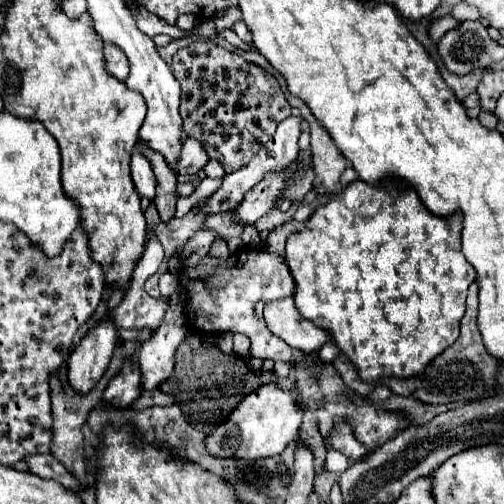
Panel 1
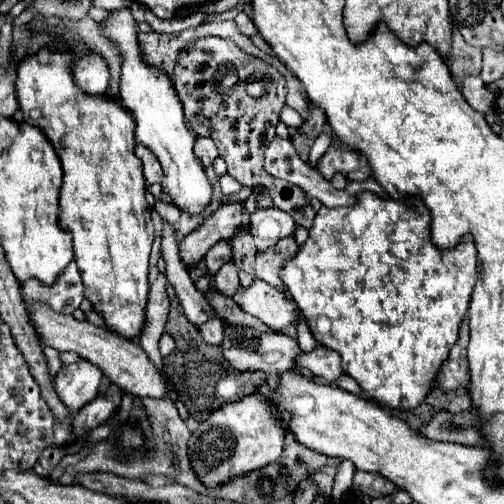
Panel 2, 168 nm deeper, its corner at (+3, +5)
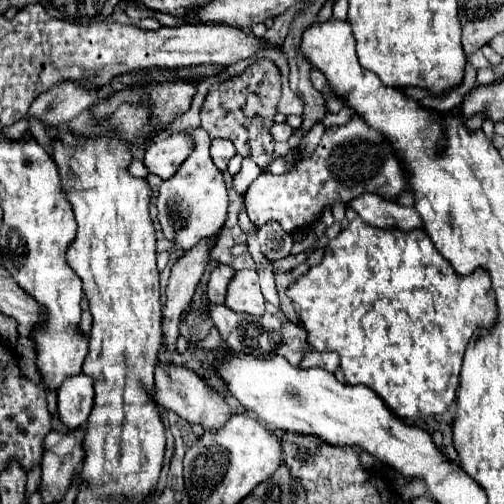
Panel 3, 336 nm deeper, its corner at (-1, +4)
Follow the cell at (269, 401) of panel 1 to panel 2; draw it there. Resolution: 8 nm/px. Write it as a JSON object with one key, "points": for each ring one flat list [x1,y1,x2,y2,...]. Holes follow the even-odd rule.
{"points":[[250,394,238,402,224,404,208,420,200,422,196,434,188,440,190,466,206,488,230,482,234,476,250,474,280,458,284,446,284,428,272,404,260,394]]}

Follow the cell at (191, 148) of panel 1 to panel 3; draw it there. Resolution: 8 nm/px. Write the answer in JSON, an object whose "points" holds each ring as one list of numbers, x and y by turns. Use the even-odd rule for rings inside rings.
{"points":[[214,139,212,145,210,145,210,155,212,155,214,165,216,165,220,171,224,171,226,165,228,165,228,161,230,161,230,157,234,157,236,153,234,153,232,141,226,141,226,139]]}

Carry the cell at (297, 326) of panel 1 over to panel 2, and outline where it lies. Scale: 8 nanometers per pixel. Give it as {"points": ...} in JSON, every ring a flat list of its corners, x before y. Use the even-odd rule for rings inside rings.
{"points":[[254,278,248,288,238,286,234,302,246,314,256,316,272,330,282,330,284,326,290,326,298,320,298,306,292,300,286,300,284,292,278,292,258,278]]}

